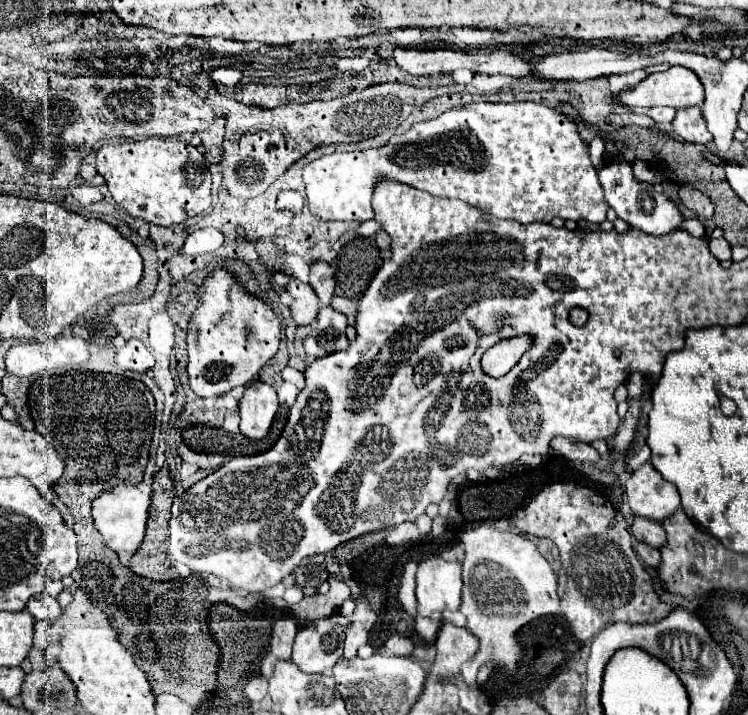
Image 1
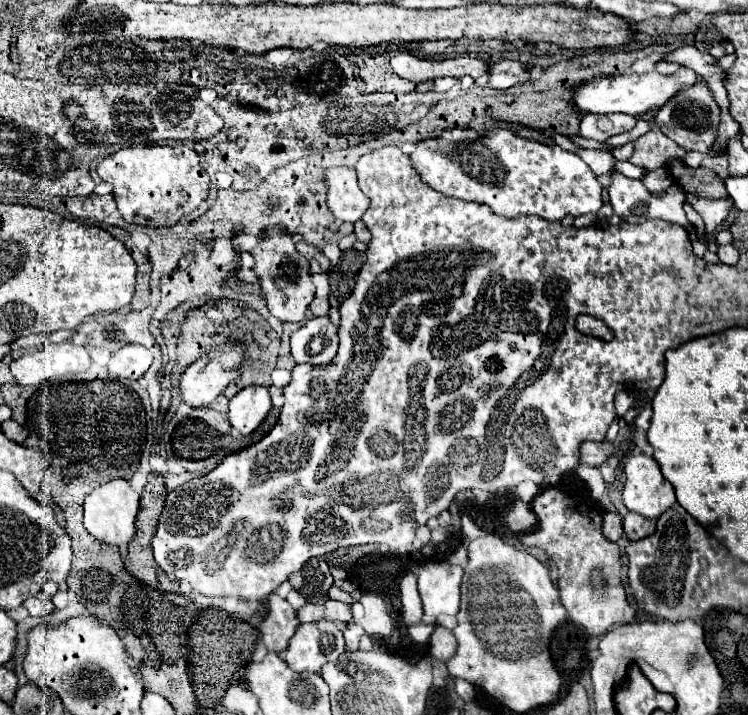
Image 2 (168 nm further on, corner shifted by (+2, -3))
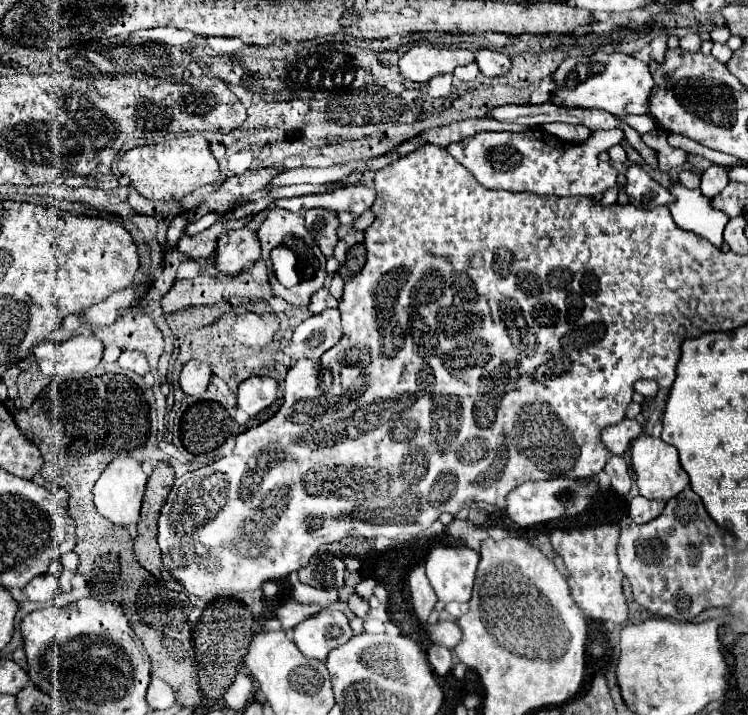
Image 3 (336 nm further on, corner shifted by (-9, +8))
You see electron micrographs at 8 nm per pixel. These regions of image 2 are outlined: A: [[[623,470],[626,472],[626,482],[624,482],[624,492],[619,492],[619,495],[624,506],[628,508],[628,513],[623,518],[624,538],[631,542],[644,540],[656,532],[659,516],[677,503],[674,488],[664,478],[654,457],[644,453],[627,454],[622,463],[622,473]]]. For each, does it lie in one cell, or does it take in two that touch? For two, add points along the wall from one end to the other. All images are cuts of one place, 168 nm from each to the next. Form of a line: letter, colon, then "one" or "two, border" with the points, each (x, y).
A: two, border (628, 511), (634, 511), (646, 517), (656, 519)

